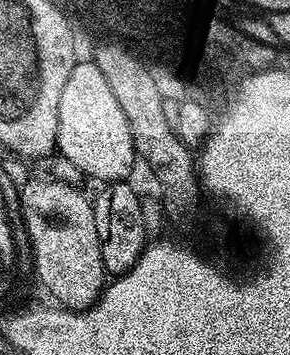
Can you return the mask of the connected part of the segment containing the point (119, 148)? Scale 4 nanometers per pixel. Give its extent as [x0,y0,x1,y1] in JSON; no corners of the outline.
[57,62,137,182]

